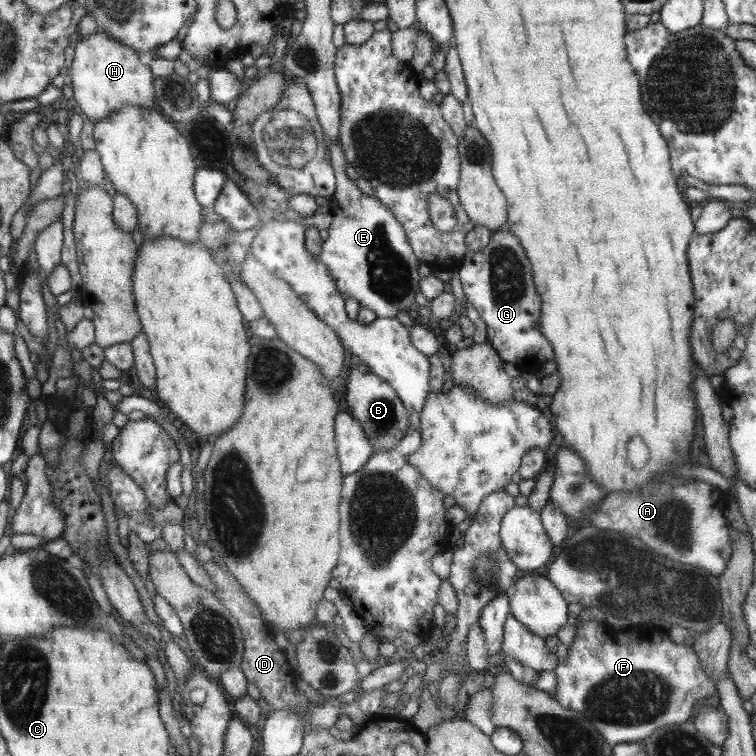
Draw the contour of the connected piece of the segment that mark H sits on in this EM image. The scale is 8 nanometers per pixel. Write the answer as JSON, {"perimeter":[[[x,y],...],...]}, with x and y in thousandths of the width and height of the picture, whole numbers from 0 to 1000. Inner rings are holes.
{"perimeter":[[[131,38],[115,50],[107,49],[103,53],[93,101],[102,147],[123,161],[142,159],[156,149],[164,138],[180,138],[192,143],[206,142],[204,98],[198,95],[198,90],[183,79],[180,66]]]}

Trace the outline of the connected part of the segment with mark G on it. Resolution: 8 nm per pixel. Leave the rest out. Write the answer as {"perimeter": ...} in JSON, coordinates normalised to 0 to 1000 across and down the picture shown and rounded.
{"perimeter":[[[668,303],[653,306],[649,310],[648,320],[640,329],[635,329],[632,332],[619,332],[619,337],[612,339],[612,347],[608,348],[606,360],[618,399],[622,399],[622,402],[630,407],[635,421],[638,421],[638,423],[643,427],[643,433],[646,435],[646,452],[651,456],[651,460],[656,462],[656,466],[660,467],[667,476],[681,481],[693,497],[709,495],[709,489],[712,489],[712,487],[717,487],[717,481],[720,481],[720,479],[725,479],[725,476],[733,476],[734,462],[730,460],[730,456],[728,456],[728,451],[725,451],[725,448],[717,443],[716,435],[713,434],[714,402],[717,402],[717,394],[714,394],[712,385],[709,385],[706,364],[704,364],[704,351],[701,351],[701,345],[698,344],[696,329],[692,327],[690,320],[687,317],[687,313],[681,311],[681,308]]]}

